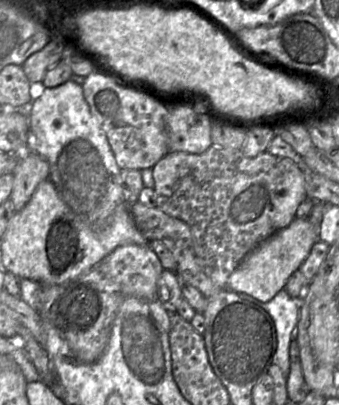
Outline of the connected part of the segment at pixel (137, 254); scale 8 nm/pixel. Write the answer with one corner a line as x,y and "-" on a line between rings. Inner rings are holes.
149,245
118,246
90,270
72,280
62,284
41,283
36,311
66,340
72,356
77,361
91,364
106,350
122,301
128,296
147,301
156,300
157,281
163,270
159,258

